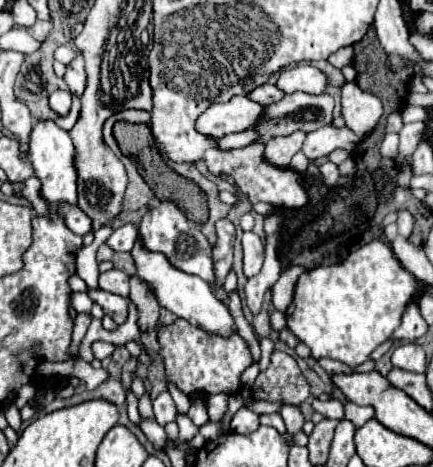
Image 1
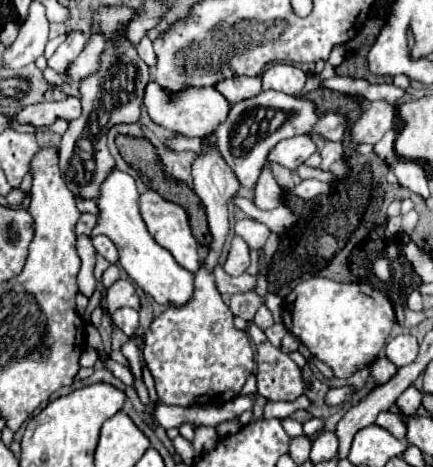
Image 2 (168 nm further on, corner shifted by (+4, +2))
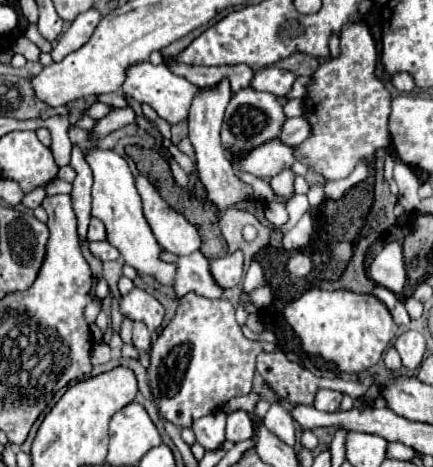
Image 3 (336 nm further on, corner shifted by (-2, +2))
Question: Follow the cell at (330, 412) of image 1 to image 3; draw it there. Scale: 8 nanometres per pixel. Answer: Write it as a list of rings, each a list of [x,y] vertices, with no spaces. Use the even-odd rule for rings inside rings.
[[[219,410],[217,414],[211,416],[203,416],[199,420],[195,420],[193,424],[193,432],[197,436],[197,442],[205,448],[205,450],[219,450],[225,442],[225,412]]]

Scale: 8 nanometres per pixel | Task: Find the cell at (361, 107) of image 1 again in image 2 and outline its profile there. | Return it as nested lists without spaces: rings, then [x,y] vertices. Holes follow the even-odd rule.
[[[329,112],[319,118],[317,128],[313,128],[311,136],[321,134],[325,140],[343,140],[345,130],[349,128],[349,118],[339,112]]]

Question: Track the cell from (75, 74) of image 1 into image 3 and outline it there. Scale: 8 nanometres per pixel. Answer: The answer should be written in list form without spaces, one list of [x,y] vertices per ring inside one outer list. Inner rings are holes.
[[[89,8],[87,12],[79,14],[79,16],[71,22],[69,30],[59,38],[57,46],[51,50],[53,62],[61,62],[67,54],[79,50],[79,48],[93,36],[99,20],[101,20],[101,12],[95,10],[95,8]]]

